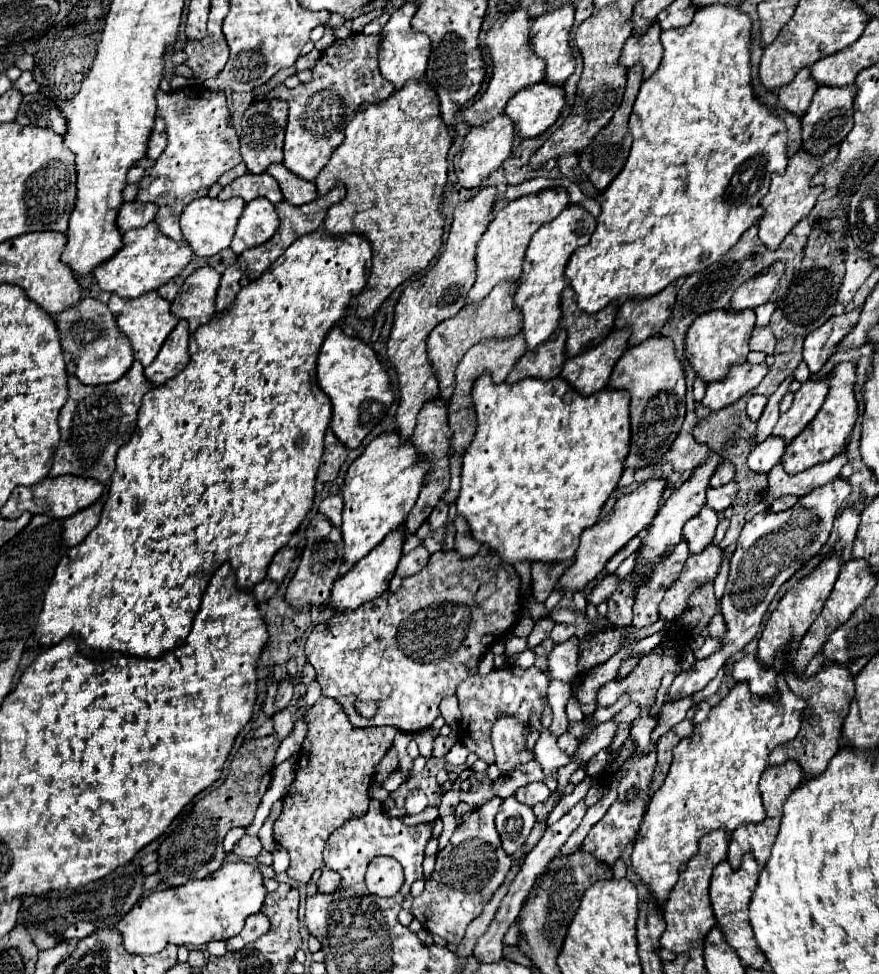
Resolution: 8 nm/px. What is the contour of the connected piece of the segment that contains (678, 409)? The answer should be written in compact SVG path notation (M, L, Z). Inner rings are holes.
M654 336L634 348L628 348L624 356L616 362L608 380L608 388L630 392L632 438L624 466L632 470L658 466L660 458L670 450L674 438L678 436L686 412L684 370L674 354L674 344L668 338Z

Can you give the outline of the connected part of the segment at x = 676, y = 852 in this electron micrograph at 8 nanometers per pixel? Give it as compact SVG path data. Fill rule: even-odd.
M780 674L780 700L766 700L750 694L746 682L736 684L728 692L726 698L722 698L710 712L710 718L706 718L704 724L698 724L692 732L692 736L684 738L674 748L674 760L670 764L670 772L664 780L664 784L654 792L646 806L646 814L642 820L642 826L638 830L634 850L632 850L632 870L640 876L644 886L648 888L650 896L654 898L656 906L662 908L668 900L668 894L678 880L678 870L684 866L696 852L698 852L698 840L712 832L712 830L726 830L732 834L740 824L758 824L766 818L766 810L762 806L758 780L762 772L766 770L768 754L794 740L800 730L800 714L804 710L804 700L794 696L790 688L786 686L782 674Z

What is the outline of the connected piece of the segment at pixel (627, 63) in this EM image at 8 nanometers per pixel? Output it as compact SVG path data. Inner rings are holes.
M654 22L650 26L650 30L646 30L646 34L642 34L640 38L630 36L622 48L622 56L618 58L620 66L624 68L632 68L634 64L642 64L644 72L644 80L648 80L656 68L660 66L662 60L662 44L660 44L660 26L658 22Z

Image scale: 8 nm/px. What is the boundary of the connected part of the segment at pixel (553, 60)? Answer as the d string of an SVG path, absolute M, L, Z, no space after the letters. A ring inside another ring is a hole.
M562 4L532 20L530 44L538 58L546 62L546 78L550 86L562 86L574 72L570 52L570 28L574 22L574 6Z

